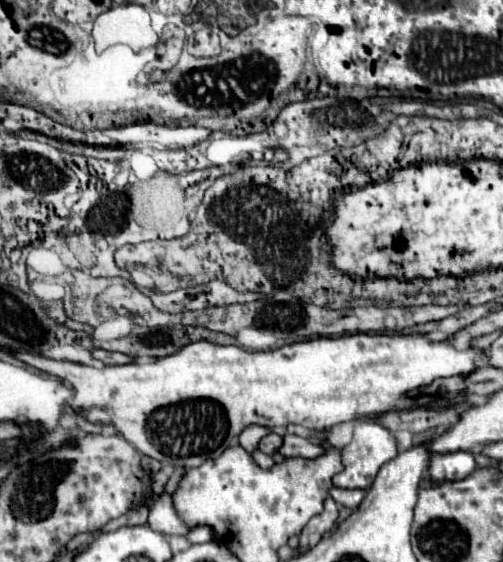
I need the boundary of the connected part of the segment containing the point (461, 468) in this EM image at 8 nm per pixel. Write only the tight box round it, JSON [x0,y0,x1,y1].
[429,452,475,482]

